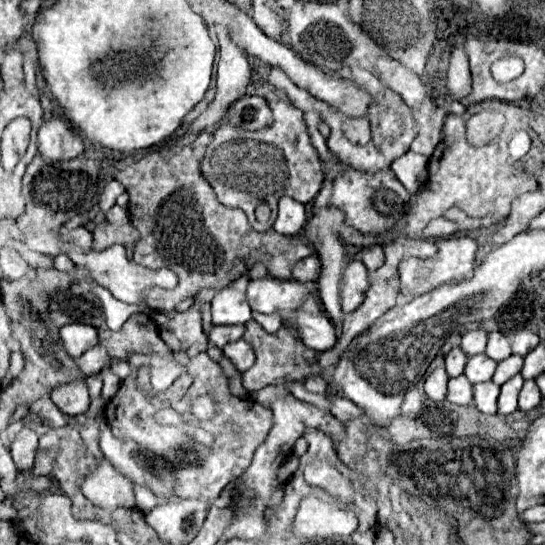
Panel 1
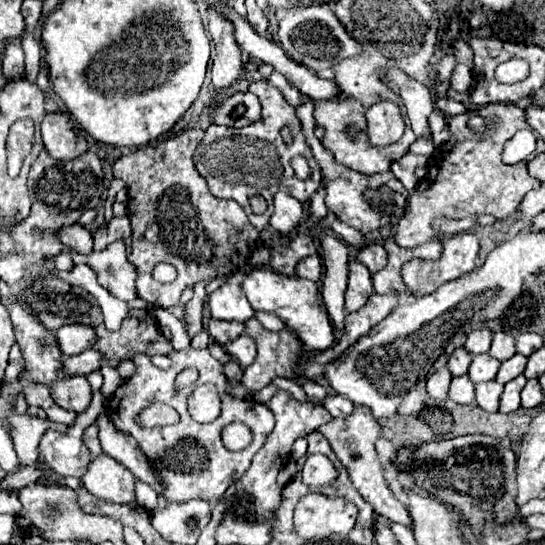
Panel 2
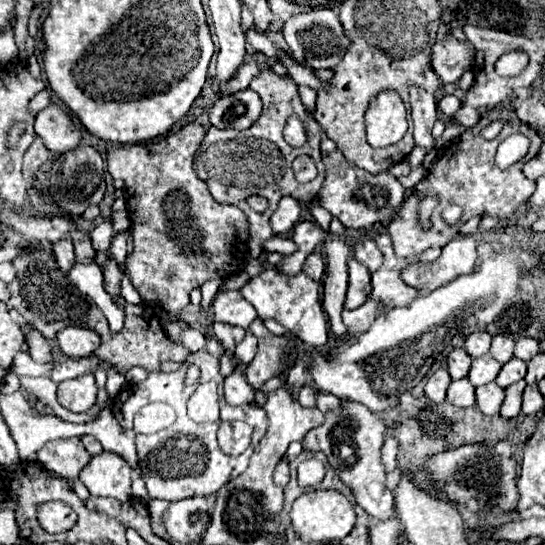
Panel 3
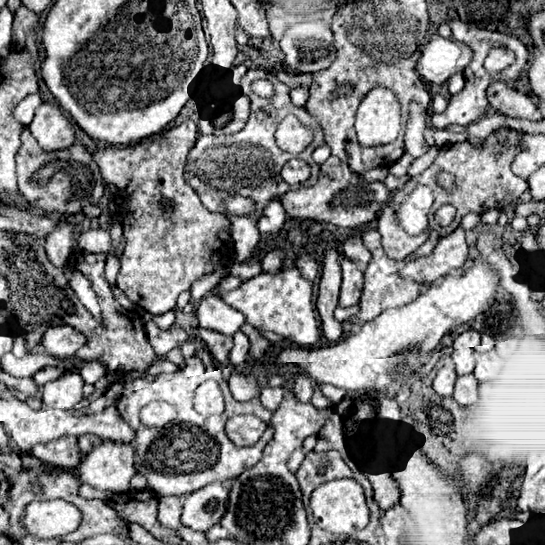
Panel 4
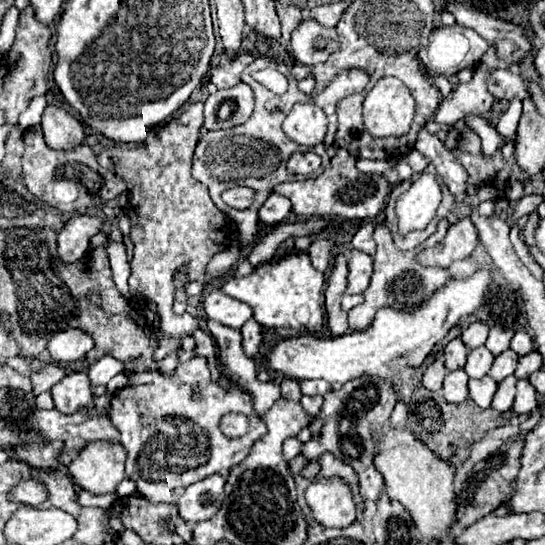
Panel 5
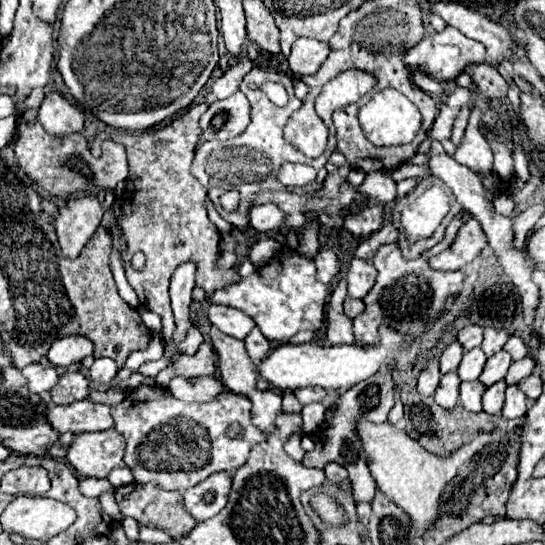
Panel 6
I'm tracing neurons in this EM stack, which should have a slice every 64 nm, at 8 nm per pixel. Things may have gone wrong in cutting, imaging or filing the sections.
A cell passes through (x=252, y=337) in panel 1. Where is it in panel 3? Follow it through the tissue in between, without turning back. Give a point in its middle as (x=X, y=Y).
(x=269, y=362)

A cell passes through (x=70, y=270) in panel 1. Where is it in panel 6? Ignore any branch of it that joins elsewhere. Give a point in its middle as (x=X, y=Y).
(x=80, y=218)

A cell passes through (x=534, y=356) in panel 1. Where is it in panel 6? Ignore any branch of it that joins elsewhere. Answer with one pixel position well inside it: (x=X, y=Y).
(x=520, y=369)

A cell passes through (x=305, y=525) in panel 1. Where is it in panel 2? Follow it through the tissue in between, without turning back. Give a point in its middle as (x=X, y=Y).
(x=315, y=516)

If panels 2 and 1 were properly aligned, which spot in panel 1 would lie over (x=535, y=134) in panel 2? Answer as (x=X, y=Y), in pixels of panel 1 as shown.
(x=530, y=133)

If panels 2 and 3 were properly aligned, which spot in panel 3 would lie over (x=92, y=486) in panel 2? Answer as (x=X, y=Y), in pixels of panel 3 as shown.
(x=95, y=490)

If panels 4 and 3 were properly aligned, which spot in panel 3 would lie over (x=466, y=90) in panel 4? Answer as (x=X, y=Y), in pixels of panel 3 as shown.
(x=478, y=88)

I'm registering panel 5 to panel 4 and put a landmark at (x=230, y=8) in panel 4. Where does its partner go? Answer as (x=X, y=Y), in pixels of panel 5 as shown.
(x=238, y=0)

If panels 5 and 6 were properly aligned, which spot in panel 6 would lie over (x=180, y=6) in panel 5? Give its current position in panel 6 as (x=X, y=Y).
(x=186, y=18)

